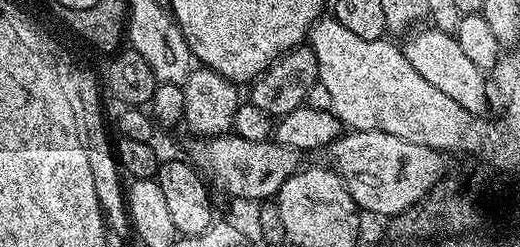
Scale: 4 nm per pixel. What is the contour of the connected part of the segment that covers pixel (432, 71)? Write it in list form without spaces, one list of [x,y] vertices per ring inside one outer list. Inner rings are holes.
[[[431,26],[425,28],[425,32],[413,31],[407,37],[409,40],[403,41],[402,47],[410,66],[414,66],[414,70],[418,70],[418,74],[422,74],[422,78],[426,78],[430,86],[435,86],[442,90],[442,94],[454,98],[458,106],[462,106],[468,112],[483,113],[484,103],[490,99],[490,84],[486,79],[485,69],[474,66],[474,62],[466,58],[466,53],[462,51],[462,46],[458,46],[455,35]]]

